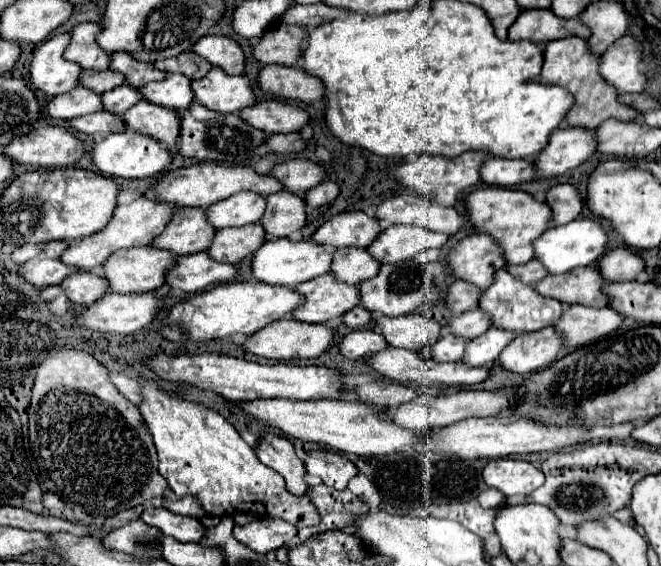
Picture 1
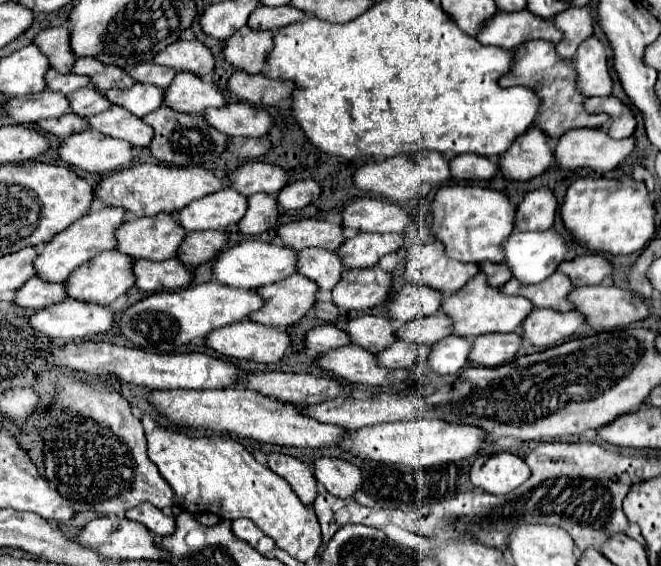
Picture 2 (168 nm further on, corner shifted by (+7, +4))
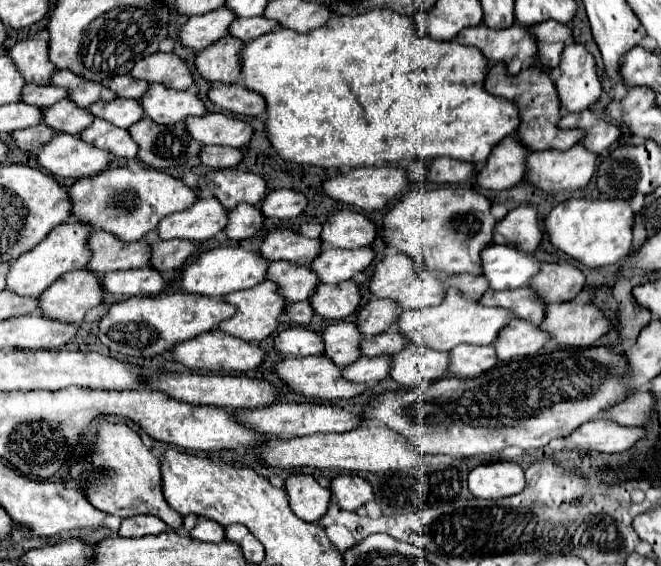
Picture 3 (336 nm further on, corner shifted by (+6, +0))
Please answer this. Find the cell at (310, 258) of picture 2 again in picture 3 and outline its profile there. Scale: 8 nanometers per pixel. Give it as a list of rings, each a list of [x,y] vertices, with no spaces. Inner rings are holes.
[[[285,261],[269,263],[267,275],[269,281],[277,283],[279,293],[285,301],[305,301],[311,297],[313,289],[319,285],[315,273],[309,267],[297,267]]]

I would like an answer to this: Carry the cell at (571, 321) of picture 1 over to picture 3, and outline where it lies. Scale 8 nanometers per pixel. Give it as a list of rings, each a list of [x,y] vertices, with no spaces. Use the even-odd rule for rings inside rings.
[[[511,319],[511,323],[505,325],[505,329],[501,329],[501,333],[497,335],[493,347],[497,353],[497,361],[507,363],[509,359],[535,355],[547,341],[549,335],[539,327],[523,319]]]

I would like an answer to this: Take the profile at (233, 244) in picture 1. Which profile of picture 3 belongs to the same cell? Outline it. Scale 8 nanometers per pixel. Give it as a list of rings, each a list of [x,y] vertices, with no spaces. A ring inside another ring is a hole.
[[[171,239],[171,241],[157,241],[151,245],[151,263],[149,267],[157,271],[173,271],[185,265],[185,259],[195,253],[195,241]]]

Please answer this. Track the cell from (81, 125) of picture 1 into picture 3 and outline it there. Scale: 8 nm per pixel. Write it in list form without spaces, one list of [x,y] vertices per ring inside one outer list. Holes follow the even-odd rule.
[[[43,123],[35,125],[35,127],[29,127],[29,129],[19,129],[19,131],[11,133],[15,145],[21,151],[27,151],[27,153],[37,153],[41,149],[41,145],[45,145],[53,135],[55,135],[55,131],[45,127]]]

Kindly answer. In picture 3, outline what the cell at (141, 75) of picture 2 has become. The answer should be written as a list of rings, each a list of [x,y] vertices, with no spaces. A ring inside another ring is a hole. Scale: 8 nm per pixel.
[[[131,75],[113,77],[107,83],[107,87],[113,89],[113,93],[117,93],[117,97],[123,97],[123,99],[139,99],[147,91],[147,83],[131,77]]]

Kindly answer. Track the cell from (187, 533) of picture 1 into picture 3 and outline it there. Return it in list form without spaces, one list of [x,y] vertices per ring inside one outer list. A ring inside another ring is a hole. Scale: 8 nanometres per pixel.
[[[135,515],[129,519],[123,519],[119,535],[121,537],[145,537],[145,535],[157,535],[165,533],[167,525],[153,515]]]

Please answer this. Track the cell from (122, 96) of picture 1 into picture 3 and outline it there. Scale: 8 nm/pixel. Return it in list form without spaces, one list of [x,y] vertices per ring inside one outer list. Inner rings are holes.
[[[63,99],[57,105],[41,109],[43,113],[43,123],[59,133],[69,133],[69,135],[79,135],[95,117],[87,109],[75,107],[73,101]]]

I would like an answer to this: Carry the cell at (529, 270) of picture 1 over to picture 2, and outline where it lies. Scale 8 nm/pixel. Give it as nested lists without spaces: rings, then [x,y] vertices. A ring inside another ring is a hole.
[[[482,261],[480,263],[480,269],[488,275],[488,283],[494,285],[494,287],[502,287],[512,277],[512,273],[508,273],[508,265],[504,265],[504,263]]]

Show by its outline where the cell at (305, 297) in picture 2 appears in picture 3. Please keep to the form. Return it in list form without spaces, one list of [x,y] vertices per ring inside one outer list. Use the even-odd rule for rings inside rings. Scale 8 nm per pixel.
[[[261,281],[261,285],[255,285],[253,289],[243,289],[243,291],[237,291],[237,293],[229,293],[229,297],[223,297],[223,301],[235,307],[235,315],[225,319],[219,325],[219,329],[223,333],[237,335],[239,339],[243,339],[247,343],[257,343],[261,339],[269,337],[277,329],[277,325],[279,325],[277,317],[285,309],[285,299],[279,295],[277,285],[271,283],[271,281]]]

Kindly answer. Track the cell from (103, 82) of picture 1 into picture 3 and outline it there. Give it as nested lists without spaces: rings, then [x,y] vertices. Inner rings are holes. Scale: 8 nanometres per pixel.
[[[27,83],[25,89],[21,91],[21,103],[35,105],[35,107],[51,107],[65,97],[67,97],[67,91],[61,87],[53,87],[53,85],[39,87],[35,83]]]

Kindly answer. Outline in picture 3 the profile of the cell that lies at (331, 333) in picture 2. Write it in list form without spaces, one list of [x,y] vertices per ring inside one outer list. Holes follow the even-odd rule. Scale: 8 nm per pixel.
[[[289,327],[281,331],[273,341],[275,351],[287,357],[305,357],[305,355],[321,355],[323,341],[319,335],[305,327]]]

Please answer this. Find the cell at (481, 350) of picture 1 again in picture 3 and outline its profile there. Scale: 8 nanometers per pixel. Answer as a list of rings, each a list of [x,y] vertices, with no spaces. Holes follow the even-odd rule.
[[[407,345],[403,351],[391,355],[389,377],[402,387],[425,389],[433,381],[445,377],[447,371],[447,353]]]

